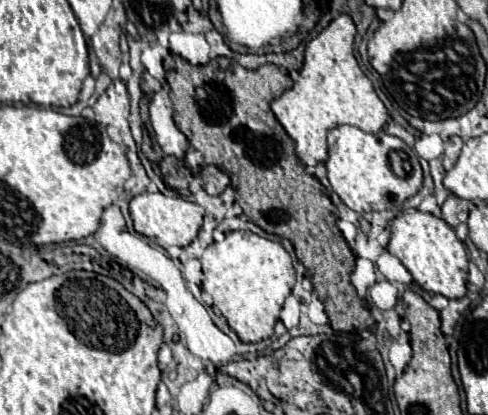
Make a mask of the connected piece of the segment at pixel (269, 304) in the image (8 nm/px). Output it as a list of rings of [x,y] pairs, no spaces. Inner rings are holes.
[[[228,232],[222,242],[214,242],[204,250],[200,262],[204,272],[202,290],[212,296],[214,308],[228,320],[230,330],[246,344],[270,338],[280,308],[296,282],[292,258],[284,246],[252,232]]]

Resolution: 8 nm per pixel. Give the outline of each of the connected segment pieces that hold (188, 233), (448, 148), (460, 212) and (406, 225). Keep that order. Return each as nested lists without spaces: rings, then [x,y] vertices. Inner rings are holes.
[[[142,192],[142,194],[138,194],[130,200],[130,216],[132,216],[136,232],[150,238],[150,242],[154,242],[162,248],[188,246],[196,238],[196,234],[202,226],[204,208],[200,208],[198,204],[188,202],[180,196],[168,198],[160,192],[154,192],[154,194],[152,192]]]
[[[452,136],[444,142],[444,168],[450,170],[454,166],[454,162],[458,160],[460,156],[460,150],[462,150],[464,142],[458,138],[458,136]]]
[[[448,196],[448,200],[442,204],[442,218],[452,226],[456,228],[458,224],[466,222],[468,220],[468,202],[462,200],[462,198],[456,198],[456,196]]]
[[[418,210],[402,212],[390,224],[388,252],[406,266],[406,270],[412,274],[414,282],[422,290],[442,294],[446,298],[466,296],[466,276],[468,276],[466,248],[442,218]]]

